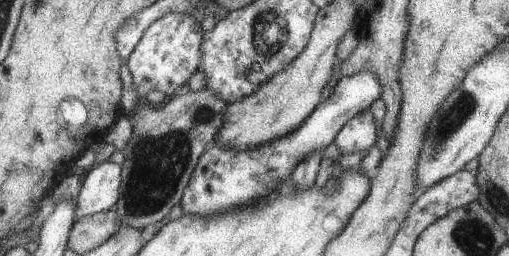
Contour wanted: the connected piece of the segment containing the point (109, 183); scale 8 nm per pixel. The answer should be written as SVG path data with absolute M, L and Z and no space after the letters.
M108 160L96 164L83 174L73 224L89 215L110 211L116 206L122 183L121 173L122 166Z

